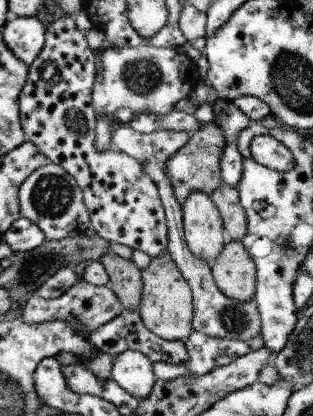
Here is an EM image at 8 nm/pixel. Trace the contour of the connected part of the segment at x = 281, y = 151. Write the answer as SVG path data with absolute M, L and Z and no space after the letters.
M255 135L249 144L255 162L279 172L289 171L293 166L292 151L272 135Z

